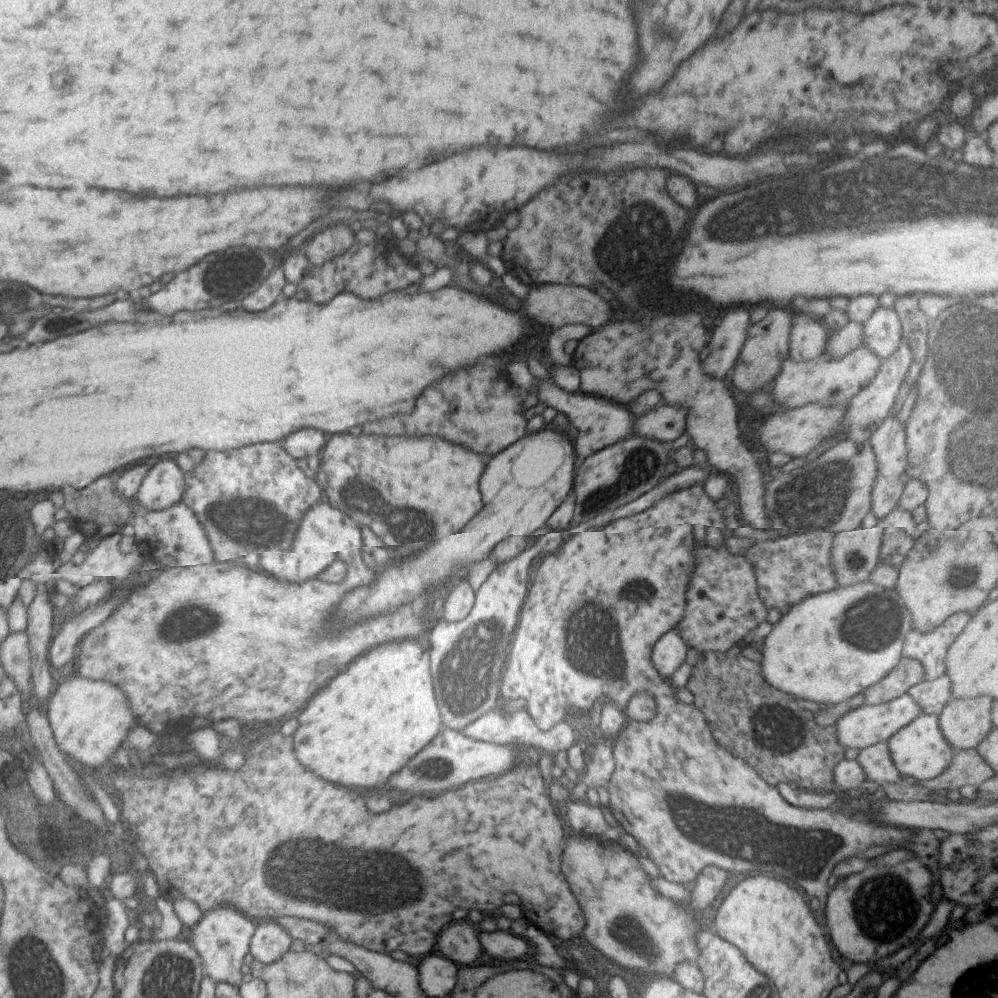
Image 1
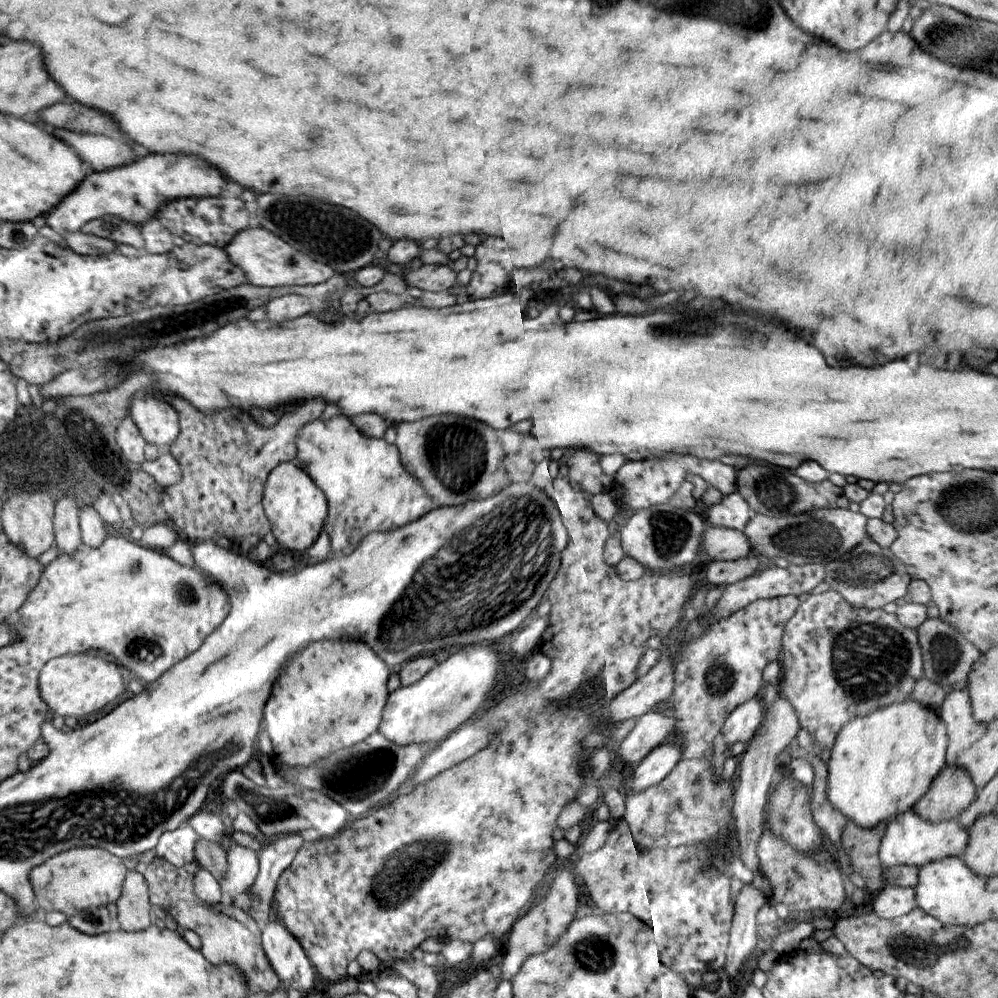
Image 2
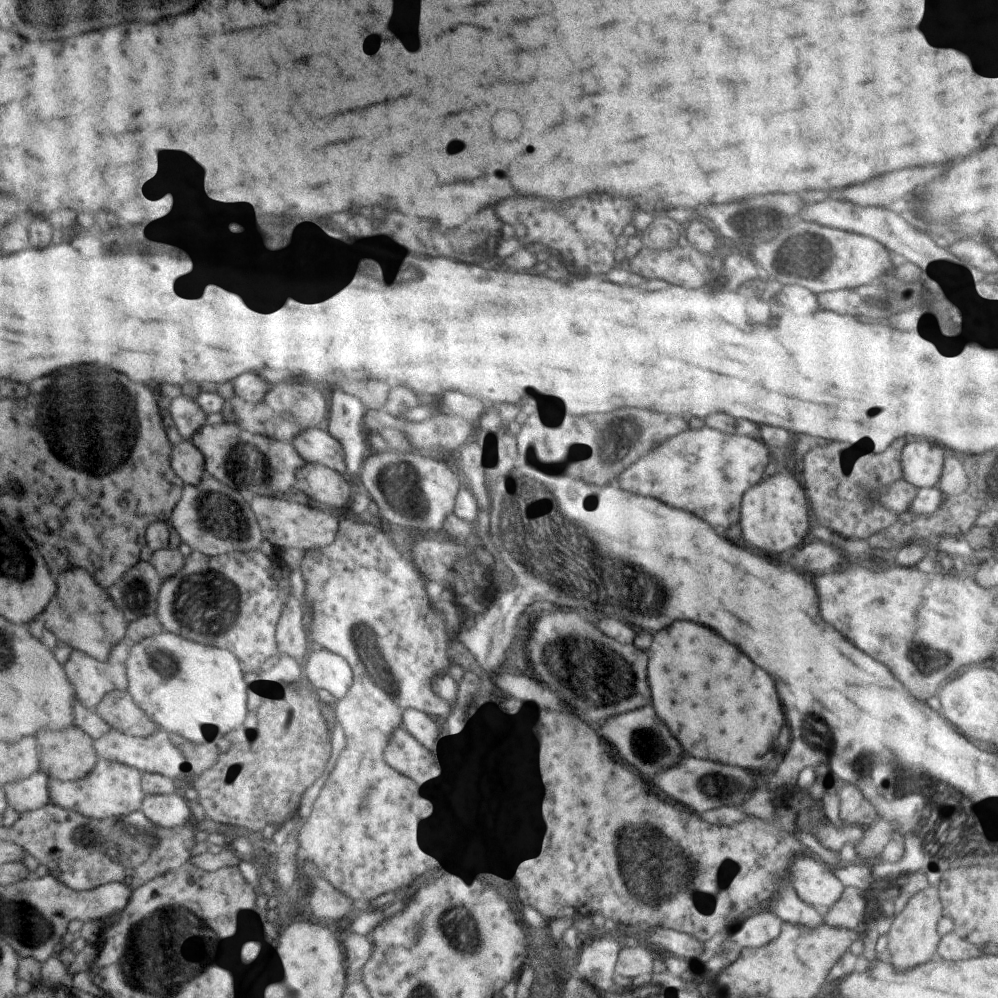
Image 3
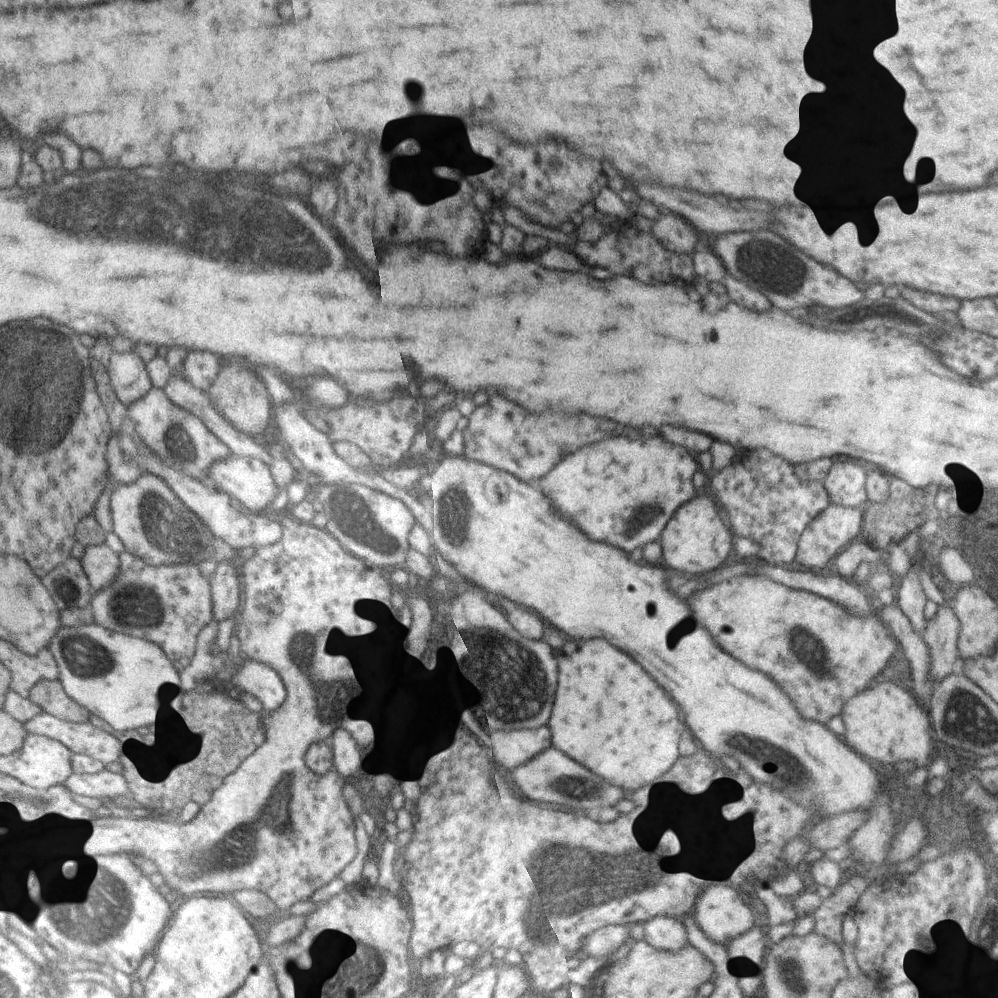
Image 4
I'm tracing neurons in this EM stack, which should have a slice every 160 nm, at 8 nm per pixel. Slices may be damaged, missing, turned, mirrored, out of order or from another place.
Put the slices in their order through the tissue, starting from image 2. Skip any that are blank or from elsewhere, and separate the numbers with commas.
2, 3, 4, 1

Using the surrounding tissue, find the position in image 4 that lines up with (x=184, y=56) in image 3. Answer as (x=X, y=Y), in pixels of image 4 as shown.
(x=185, y=14)

